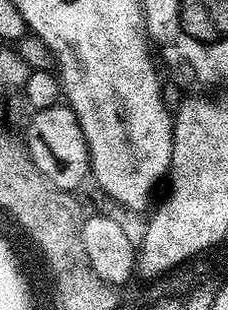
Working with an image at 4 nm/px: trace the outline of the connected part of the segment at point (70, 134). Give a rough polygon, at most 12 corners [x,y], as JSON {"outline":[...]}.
{"outline":[[31,112],[25,147],[53,186],[76,190],[91,155],[77,114]]}

